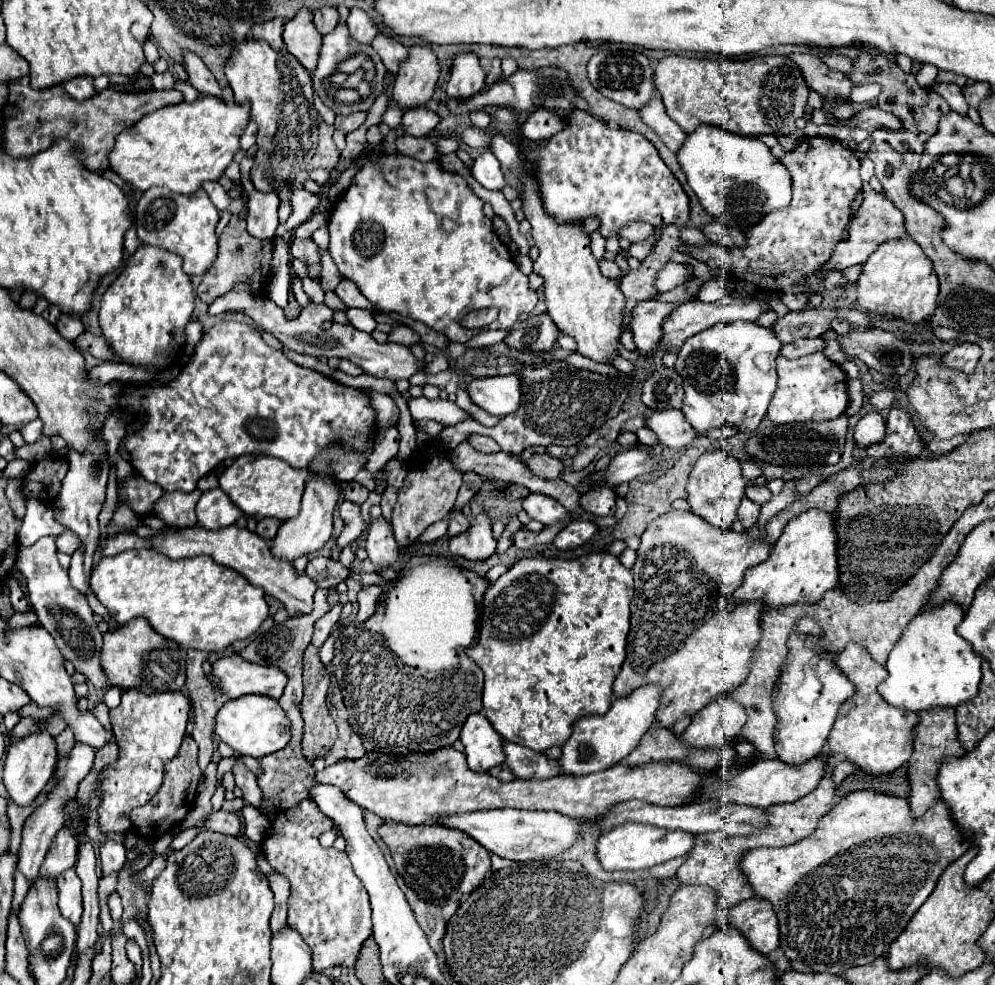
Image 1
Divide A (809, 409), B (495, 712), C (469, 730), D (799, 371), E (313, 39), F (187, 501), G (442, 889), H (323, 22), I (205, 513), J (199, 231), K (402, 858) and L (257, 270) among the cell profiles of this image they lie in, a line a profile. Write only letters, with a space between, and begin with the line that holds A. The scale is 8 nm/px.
A D
B
C
E
F
G K
H
I
J
L

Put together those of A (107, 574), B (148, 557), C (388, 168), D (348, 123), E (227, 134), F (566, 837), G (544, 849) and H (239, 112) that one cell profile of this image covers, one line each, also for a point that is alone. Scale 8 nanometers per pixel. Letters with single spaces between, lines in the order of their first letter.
A B
C
D
E H
F G

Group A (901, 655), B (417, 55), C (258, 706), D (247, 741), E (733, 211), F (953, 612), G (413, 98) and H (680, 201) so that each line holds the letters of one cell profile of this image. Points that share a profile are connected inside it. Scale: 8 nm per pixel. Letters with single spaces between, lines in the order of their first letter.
A F
B G
C D
E
H

